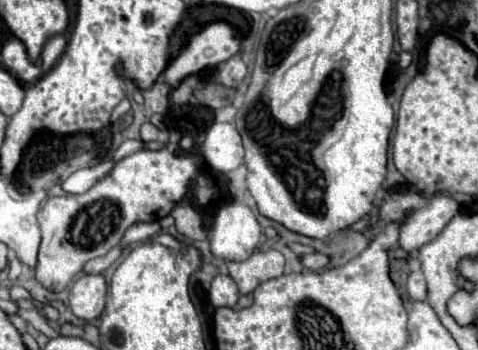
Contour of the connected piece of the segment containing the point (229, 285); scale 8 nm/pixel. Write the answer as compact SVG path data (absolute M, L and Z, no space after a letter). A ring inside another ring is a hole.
M215 276L209 288L209 300L215 308L235 306L235 302L239 300L239 288L235 286L235 280L231 276Z

